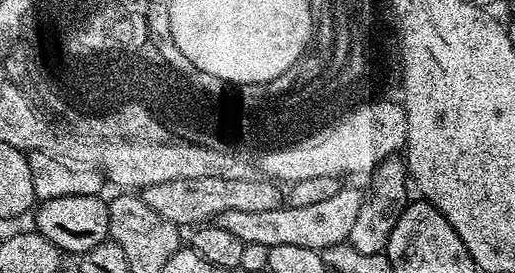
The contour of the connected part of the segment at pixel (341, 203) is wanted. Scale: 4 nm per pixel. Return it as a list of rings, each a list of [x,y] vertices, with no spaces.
[[[343,188],[331,196],[331,200],[323,200],[319,204],[307,204],[307,208],[295,208],[282,204],[274,211],[241,212],[225,211],[215,218],[215,225],[227,228],[234,236],[239,236],[245,244],[263,244],[278,246],[279,244],[299,244],[299,248],[311,248],[318,252],[328,246],[340,246],[348,239],[351,227],[359,217],[362,191]]]

